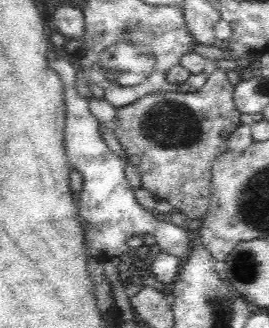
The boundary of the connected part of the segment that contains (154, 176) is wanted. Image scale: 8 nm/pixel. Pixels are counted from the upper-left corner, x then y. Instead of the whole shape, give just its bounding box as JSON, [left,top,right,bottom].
[114,68,242,216]

